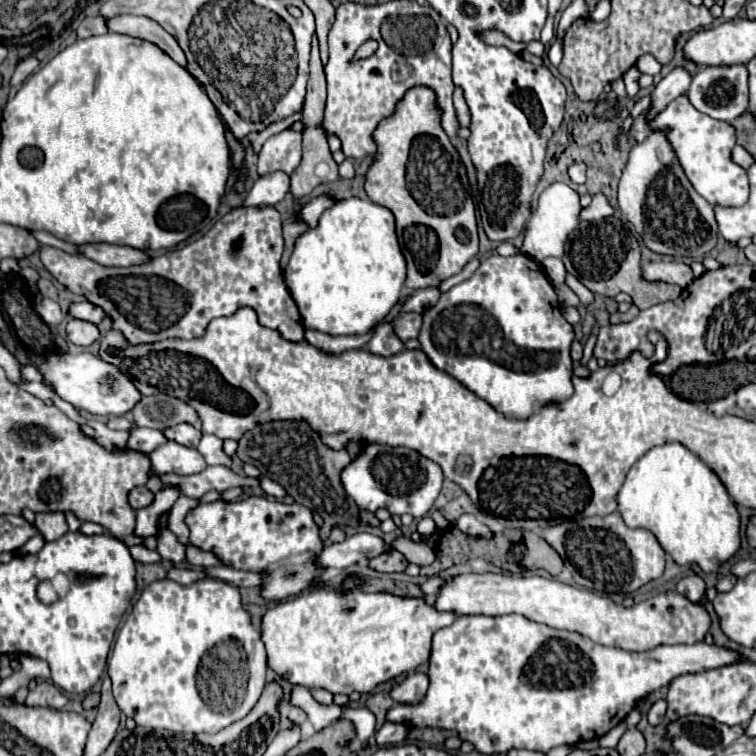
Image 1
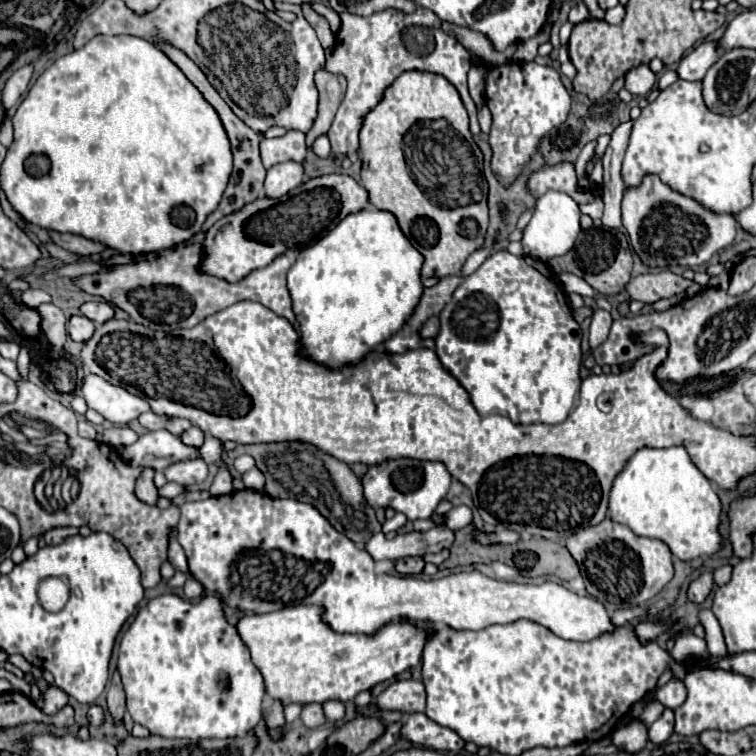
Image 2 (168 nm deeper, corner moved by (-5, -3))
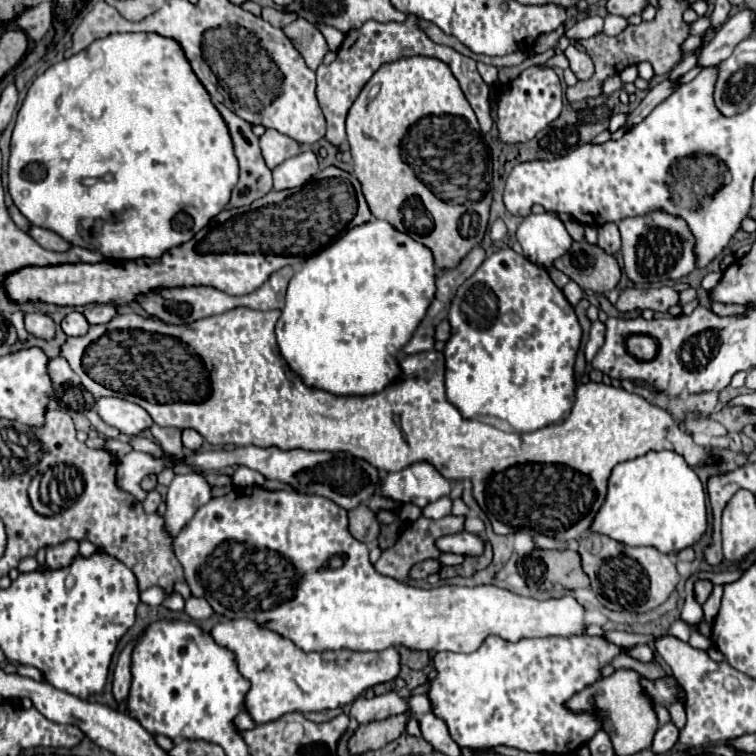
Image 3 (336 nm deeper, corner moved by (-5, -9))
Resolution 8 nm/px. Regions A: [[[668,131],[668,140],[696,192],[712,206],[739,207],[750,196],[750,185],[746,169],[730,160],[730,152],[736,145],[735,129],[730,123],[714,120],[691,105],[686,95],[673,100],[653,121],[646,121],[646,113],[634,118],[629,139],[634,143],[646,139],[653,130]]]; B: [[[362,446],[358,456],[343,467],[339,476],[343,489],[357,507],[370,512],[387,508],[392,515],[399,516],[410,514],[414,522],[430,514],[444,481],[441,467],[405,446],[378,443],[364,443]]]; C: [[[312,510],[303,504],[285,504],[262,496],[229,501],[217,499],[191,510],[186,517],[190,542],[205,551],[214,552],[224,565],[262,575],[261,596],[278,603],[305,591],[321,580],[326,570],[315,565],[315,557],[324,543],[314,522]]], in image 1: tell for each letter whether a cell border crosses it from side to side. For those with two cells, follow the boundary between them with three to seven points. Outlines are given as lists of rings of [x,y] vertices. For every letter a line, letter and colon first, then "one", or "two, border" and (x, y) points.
A: one
B: one
C: one

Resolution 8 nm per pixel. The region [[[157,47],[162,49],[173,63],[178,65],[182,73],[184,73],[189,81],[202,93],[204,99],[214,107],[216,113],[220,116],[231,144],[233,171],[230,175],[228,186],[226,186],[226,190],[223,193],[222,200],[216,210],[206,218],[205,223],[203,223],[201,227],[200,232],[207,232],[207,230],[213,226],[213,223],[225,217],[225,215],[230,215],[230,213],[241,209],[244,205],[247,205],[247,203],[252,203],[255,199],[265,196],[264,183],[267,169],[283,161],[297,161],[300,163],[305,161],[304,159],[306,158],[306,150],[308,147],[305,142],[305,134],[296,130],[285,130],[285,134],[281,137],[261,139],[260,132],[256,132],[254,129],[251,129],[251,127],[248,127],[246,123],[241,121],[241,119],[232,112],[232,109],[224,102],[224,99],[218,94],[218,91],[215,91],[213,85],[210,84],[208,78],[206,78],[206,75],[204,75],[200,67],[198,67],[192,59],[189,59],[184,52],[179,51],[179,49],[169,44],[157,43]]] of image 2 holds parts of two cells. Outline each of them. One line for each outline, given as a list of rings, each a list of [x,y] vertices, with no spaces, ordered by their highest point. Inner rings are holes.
[[[157,43],[157,47],[162,49],[169,59],[173,63],[178,65],[178,68],[188,77],[189,81],[197,87],[198,91],[202,93],[204,99],[214,107],[218,116],[222,121],[224,129],[227,133],[228,140],[231,144],[231,150],[233,154],[233,171],[230,175],[228,186],[223,193],[222,200],[218,204],[218,207],[214,212],[211,213],[209,217],[206,218],[205,223],[203,223],[200,232],[207,232],[213,223],[217,222],[225,215],[230,215],[230,213],[237,211],[247,205],[247,203],[252,203],[255,199],[263,198],[265,196],[264,183],[267,174],[267,169],[261,161],[261,153],[259,151],[259,144],[261,141],[260,132],[254,131],[251,127],[248,127],[246,123],[241,121],[237,115],[232,112],[232,109],[224,102],[218,91],[215,91],[214,87],[206,78],[206,75],[202,72],[200,67],[189,59],[189,57],[179,49],[172,47],[169,44]]]
[[[285,130],[281,137],[261,139],[259,151],[264,168],[270,169],[283,161],[302,163],[306,158],[307,147],[305,134],[296,130]]]

